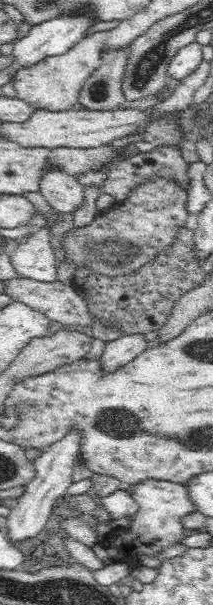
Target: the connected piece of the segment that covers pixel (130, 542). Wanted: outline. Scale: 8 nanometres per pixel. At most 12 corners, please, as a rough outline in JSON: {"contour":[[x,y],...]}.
{"contour":[[144,479],[124,527],[106,537],[119,563],[185,538],[197,507],[184,483]]}

